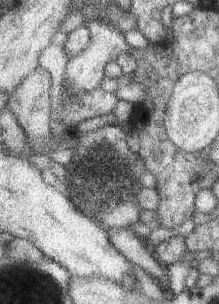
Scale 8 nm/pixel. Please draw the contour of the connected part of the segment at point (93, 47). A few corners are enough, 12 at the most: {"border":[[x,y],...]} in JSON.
{"border":[[105,19],[86,22],[85,51],[70,59],[64,93],[102,87],[105,69],[133,53],[122,29]]}

